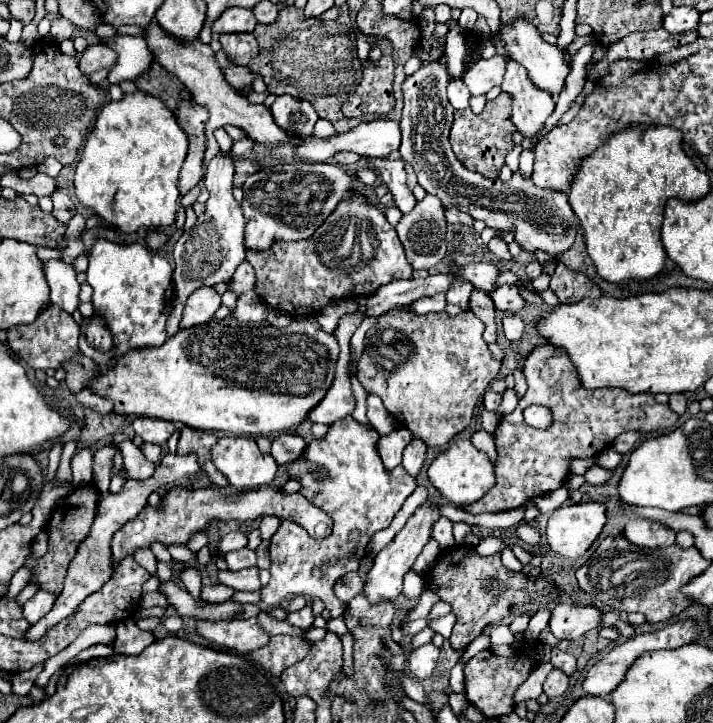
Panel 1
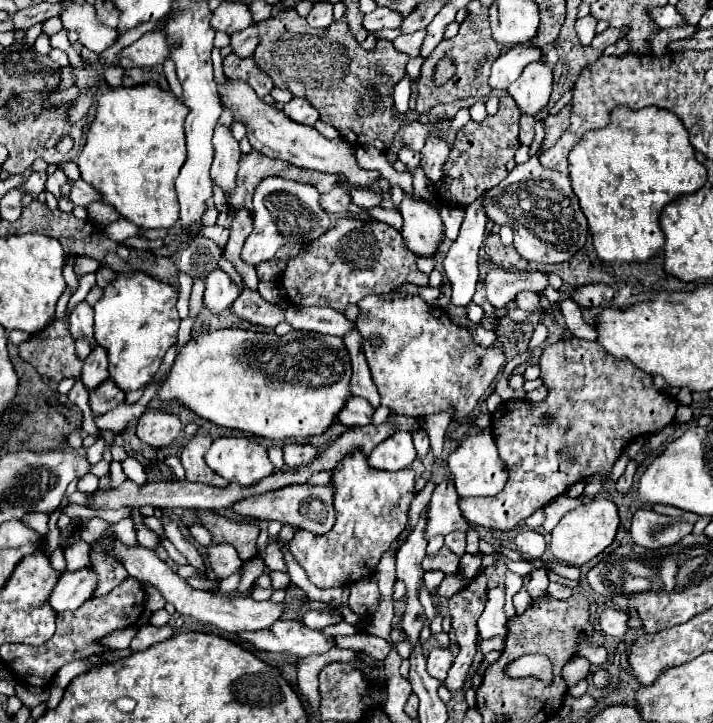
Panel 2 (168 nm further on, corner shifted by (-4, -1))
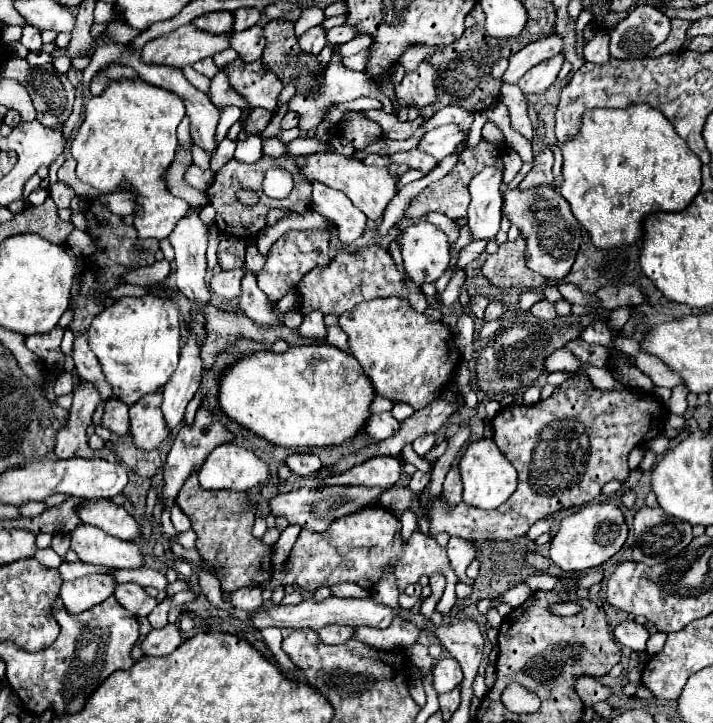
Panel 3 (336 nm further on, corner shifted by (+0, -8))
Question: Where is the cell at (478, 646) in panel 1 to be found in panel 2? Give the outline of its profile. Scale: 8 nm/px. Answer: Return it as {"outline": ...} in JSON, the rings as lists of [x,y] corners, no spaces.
{"outline":[[[491,588],[489,590],[489,602],[479,618],[479,634],[481,640],[489,640],[493,636],[501,636],[507,632],[507,618],[503,614],[503,604],[505,604],[505,592],[501,588]]]}

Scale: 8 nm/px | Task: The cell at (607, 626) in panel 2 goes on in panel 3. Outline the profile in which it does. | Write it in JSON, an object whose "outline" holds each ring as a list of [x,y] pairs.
{"outline":[[[625,621],[619,627],[615,627],[615,637],[621,645],[629,647],[631,651],[645,651],[647,639],[649,639],[649,631],[645,625],[639,625],[635,621]]]}

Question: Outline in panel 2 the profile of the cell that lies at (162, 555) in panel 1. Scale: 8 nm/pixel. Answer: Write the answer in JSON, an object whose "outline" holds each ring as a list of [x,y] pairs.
{"outline":[[[133,508],[133,520],[135,520],[135,532],[137,532],[139,544],[145,546],[145,548],[149,548],[149,550],[157,550],[157,548],[161,546],[161,540],[159,540],[159,536],[157,536],[153,530],[149,530],[149,528],[141,522],[141,514],[139,514],[137,508]]]}

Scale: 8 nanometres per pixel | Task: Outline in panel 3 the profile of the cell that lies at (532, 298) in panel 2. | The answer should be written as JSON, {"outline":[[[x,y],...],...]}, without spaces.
{"outline":[[[547,299],[537,301],[537,303],[531,307],[531,313],[533,313],[537,319],[555,319],[555,317],[557,317],[557,313],[555,313],[555,305],[549,303]]]}

